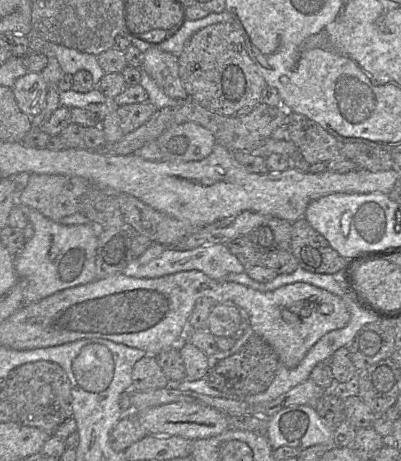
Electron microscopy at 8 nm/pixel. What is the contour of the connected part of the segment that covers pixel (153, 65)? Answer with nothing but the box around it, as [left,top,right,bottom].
[142,46,190,100]

